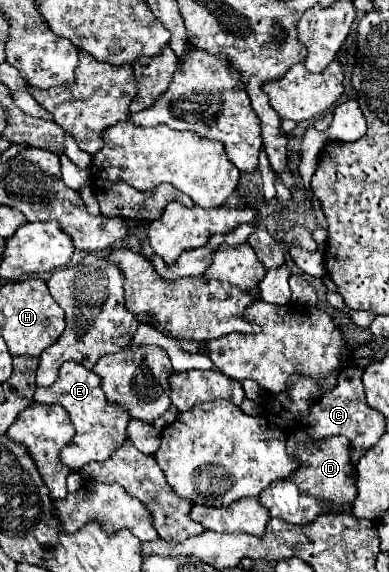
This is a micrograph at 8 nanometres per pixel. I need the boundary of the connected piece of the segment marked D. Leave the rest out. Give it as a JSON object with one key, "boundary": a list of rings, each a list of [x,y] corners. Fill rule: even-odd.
{"boundary":[[[305,430],[288,434],[288,452],[300,462],[300,468],[286,480],[272,482],[262,494],[260,504],[268,508],[272,518],[282,518],[292,524],[310,524],[314,518],[328,513],[332,505],[350,507],[356,498],[356,468],[350,458],[352,446],[344,436],[312,440]]]}

